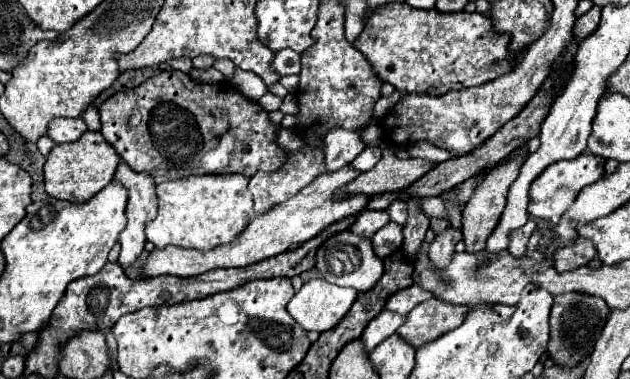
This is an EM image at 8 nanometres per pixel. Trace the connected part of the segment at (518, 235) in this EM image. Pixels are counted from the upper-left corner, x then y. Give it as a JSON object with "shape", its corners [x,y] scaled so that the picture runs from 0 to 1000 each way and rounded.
{"shape":[[[837,583],[830,599],[817,604],[811,615],[811,641],[808,641],[808,668],[814,678],[833,678],[833,662],[837,662],[837,636],[840,625],[846,620],[846,604],[849,604],[849,588],[846,583]]]}

